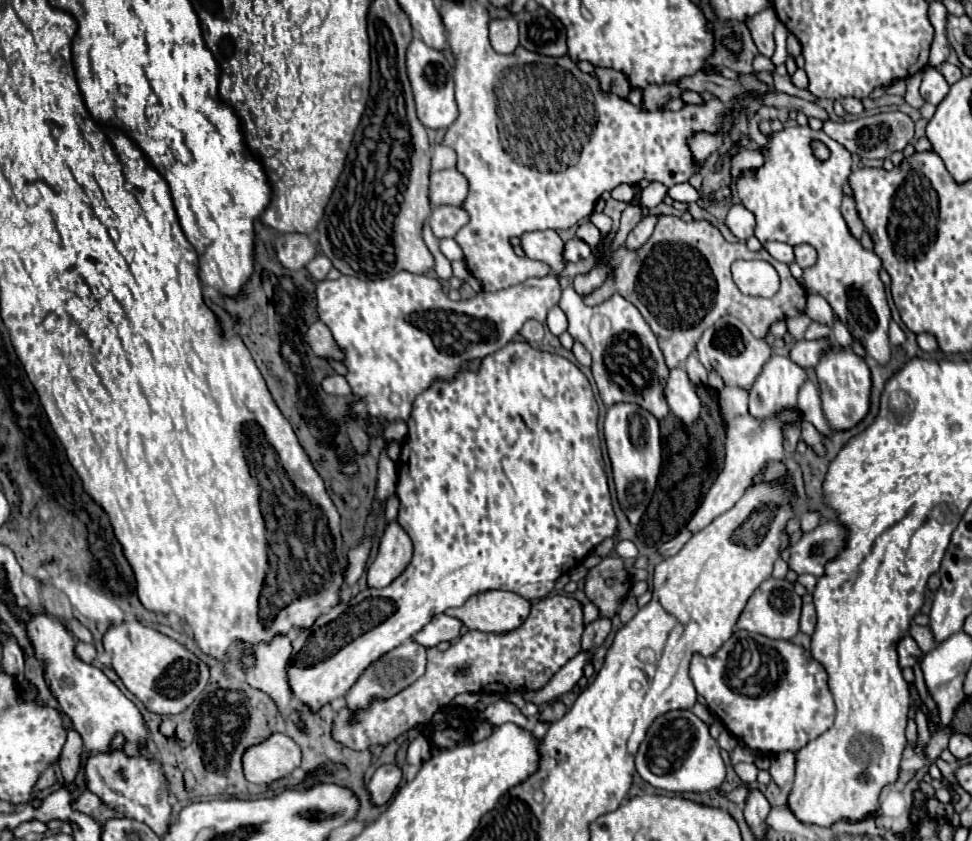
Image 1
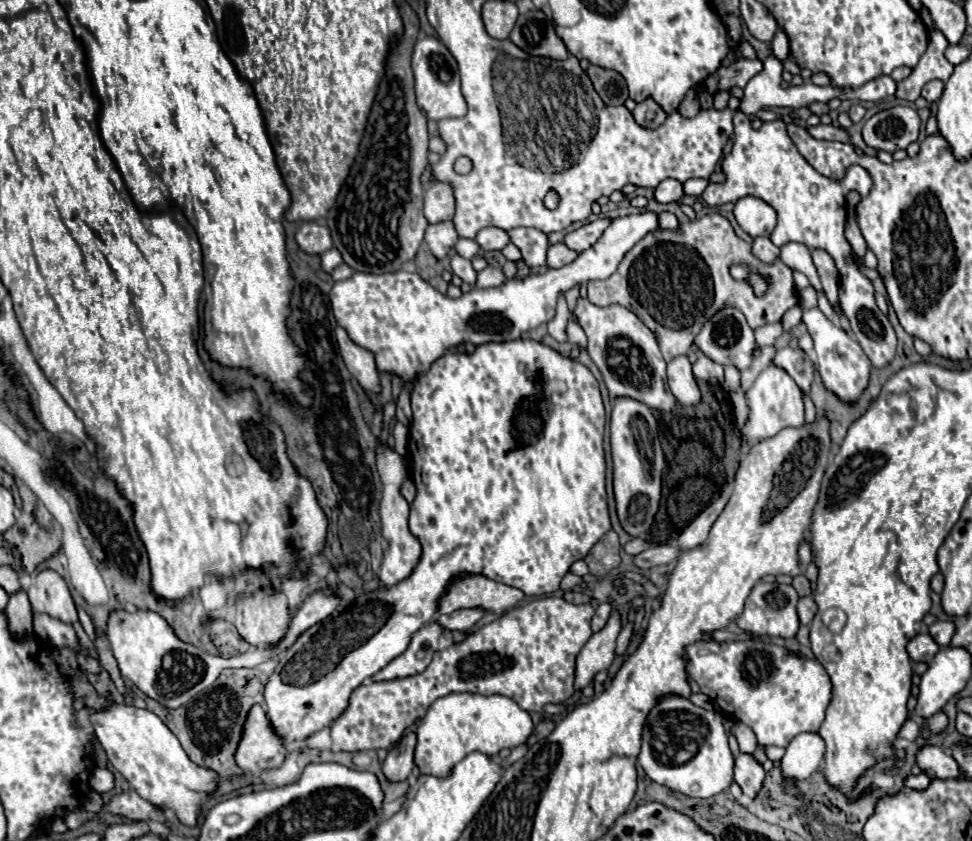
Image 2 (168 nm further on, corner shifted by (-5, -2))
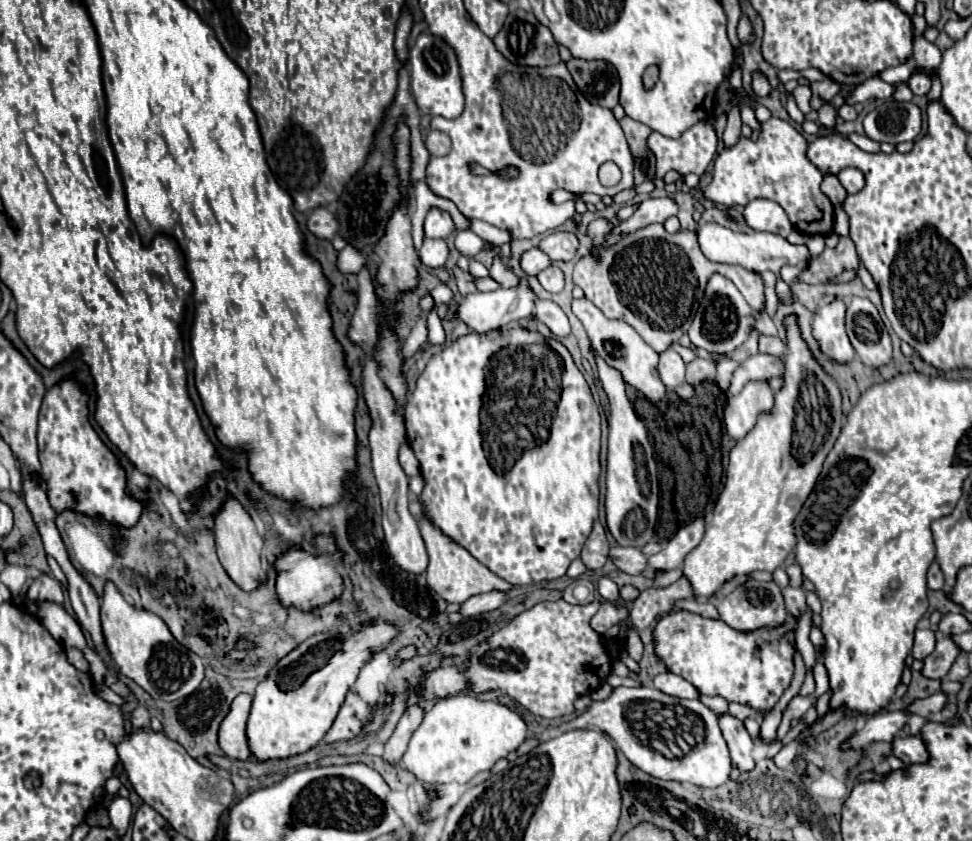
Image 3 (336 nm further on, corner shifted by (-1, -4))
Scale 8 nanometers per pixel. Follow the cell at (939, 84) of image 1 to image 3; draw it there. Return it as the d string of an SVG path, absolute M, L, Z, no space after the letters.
M914 73L908 79L908 87L914 95L926 95L930 91L930 77L926 73Z

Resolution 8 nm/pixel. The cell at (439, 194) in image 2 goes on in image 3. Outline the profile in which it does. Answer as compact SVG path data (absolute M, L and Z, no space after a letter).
M430 209L424 219L424 233L430 239L446 239L456 231L452 217L442 209Z

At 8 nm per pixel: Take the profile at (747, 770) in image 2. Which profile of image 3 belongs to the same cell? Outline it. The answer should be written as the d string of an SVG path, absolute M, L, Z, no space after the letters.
M722 713L718 717L718 723L720 723L720 729L724 733L724 739L728 743L728 749L730 749L730 755L732 755L732 761L738 765L740 771L750 771L754 769L754 759L752 759L752 749L754 749L754 743L744 727L744 723L736 717L732 717L730 713Z

